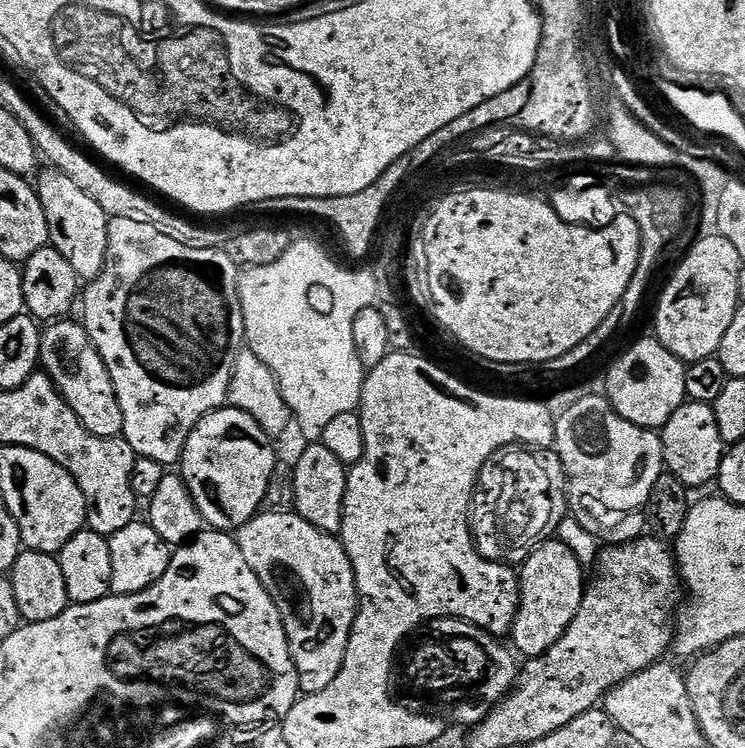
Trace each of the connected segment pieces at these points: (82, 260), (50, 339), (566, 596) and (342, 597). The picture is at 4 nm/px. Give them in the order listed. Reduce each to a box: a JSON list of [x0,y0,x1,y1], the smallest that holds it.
[[36,169,110,281],[39,318,123,438],[510,538,586,658],[235,510,358,696]]

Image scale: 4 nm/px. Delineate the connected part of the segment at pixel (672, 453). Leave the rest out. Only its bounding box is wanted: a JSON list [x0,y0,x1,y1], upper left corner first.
[658,402,725,490]

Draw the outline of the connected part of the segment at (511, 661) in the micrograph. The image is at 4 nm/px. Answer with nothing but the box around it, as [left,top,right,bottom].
[398,620,518,726]

